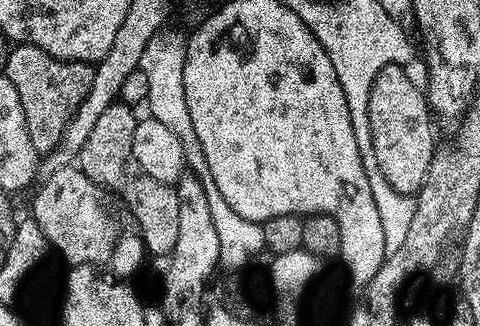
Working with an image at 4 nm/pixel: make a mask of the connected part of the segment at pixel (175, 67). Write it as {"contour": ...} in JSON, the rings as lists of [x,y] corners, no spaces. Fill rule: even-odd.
{"contour":[[[159,33],[148,41],[144,48],[144,57],[140,70],[148,77],[148,95],[144,103],[149,118],[161,121],[164,126],[184,145],[187,160],[201,161],[204,149],[200,149],[200,137],[196,137],[196,125],[192,125],[192,117],[188,114],[188,101],[184,98],[184,61],[186,60],[186,40],[183,35],[166,35]]]}

